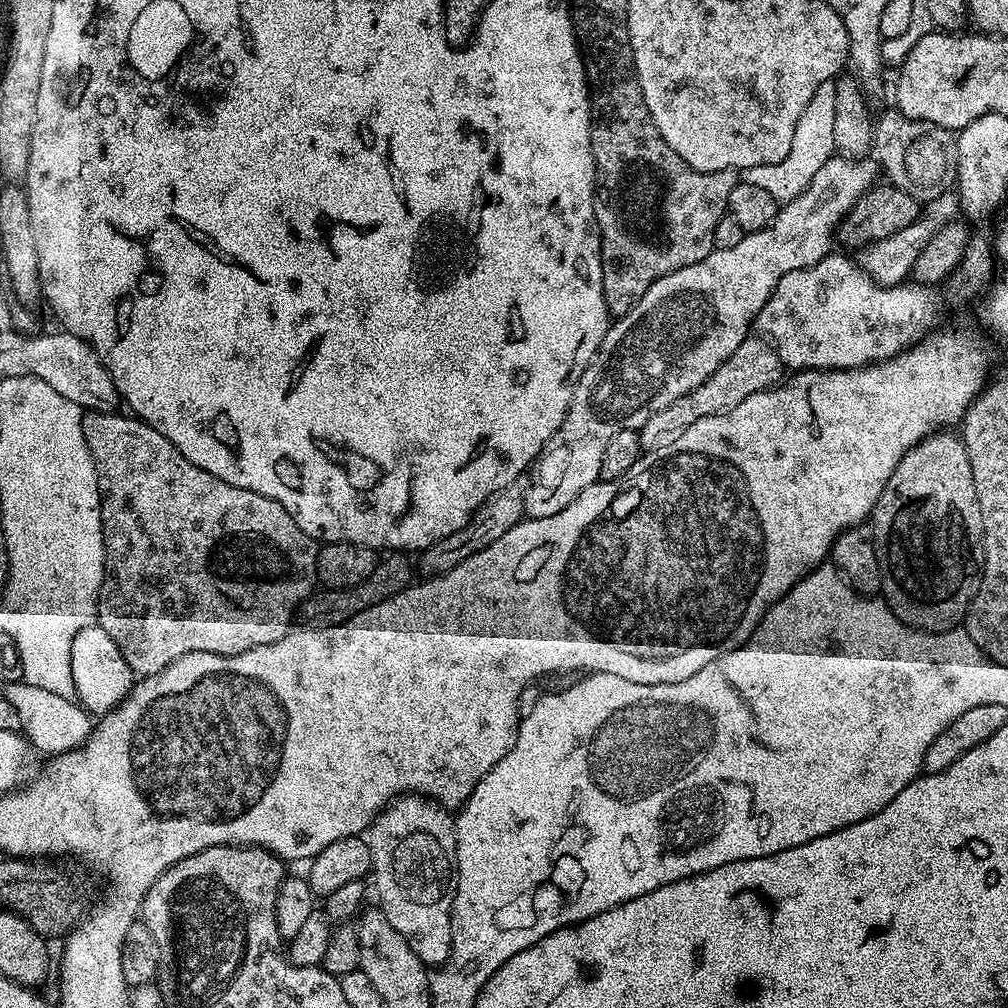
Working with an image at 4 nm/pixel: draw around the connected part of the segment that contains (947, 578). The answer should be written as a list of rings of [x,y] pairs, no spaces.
[[[929,438],[920,440],[910,451],[898,462],[894,468],[894,474],[886,482],[882,494],[878,498],[875,509],[870,517],[870,523],[874,529],[876,541],[876,552],[880,556],[880,568],[884,572],[884,583],[882,585],[882,596],[888,605],[888,609],[897,616],[908,628],[914,628],[917,632],[950,632],[962,616],[969,615],[972,599],[976,596],[976,589],[980,587],[982,575],[982,561],[984,558],[984,519],[978,506],[978,498],[974,490],[974,474],[970,470],[970,458],[966,454],[966,446],[963,439],[936,440],[940,438]]]

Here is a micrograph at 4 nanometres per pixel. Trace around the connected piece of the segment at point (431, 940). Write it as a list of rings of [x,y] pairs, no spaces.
[[[419,794],[398,796],[373,820],[372,825],[368,827],[366,839],[368,849],[372,854],[371,875],[376,876],[376,892],[380,895],[380,901],[378,901],[380,911],[386,914],[390,926],[394,926],[394,930],[398,930],[398,934],[402,934],[402,938],[406,938],[410,950],[414,950],[414,954],[421,963],[425,966],[433,966],[432,964],[443,966],[447,964],[448,956],[452,952],[452,899],[456,893],[456,822],[453,813],[447,808],[441,808],[436,801],[429,800],[427,796]]]

